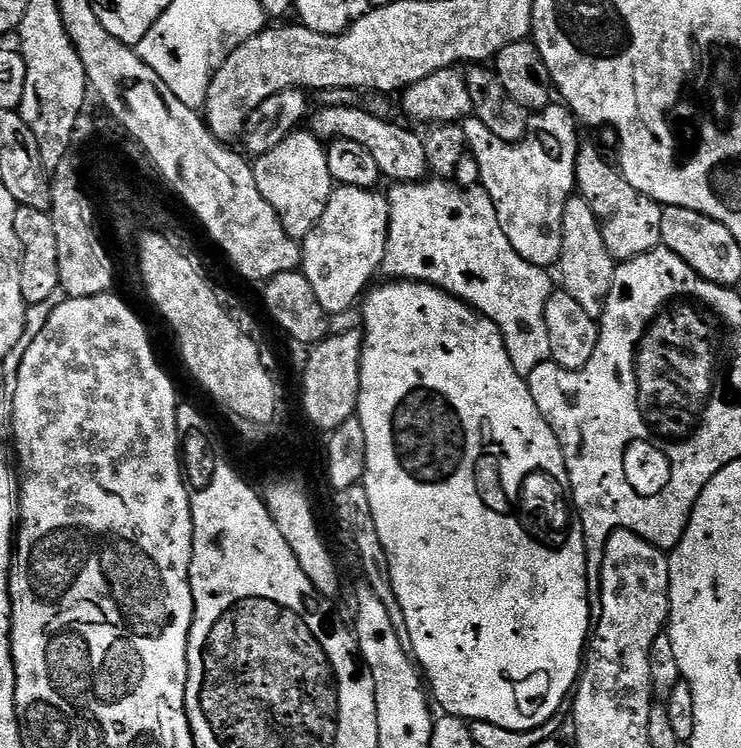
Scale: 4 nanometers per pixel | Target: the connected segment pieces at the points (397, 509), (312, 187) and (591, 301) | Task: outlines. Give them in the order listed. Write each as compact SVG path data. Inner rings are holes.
M398 279L384 283L388 284L373 287L362 300L364 349L356 416L366 434L366 470L362 483L366 498L370 498L378 538L382 538L382 546L386 546L394 598L402 610L402 618L406 618L403 635L407 647L430 689L431 699L440 703L447 715L459 716L467 722L485 720L515 732L534 730L557 715L564 699L566 704L575 689L590 639L590 621L594 616L593 605L592 608L588 605L590 585L586 582L584 531L580 517L574 511L564 451L554 430L546 418L542 418L542 410L538 410L530 394L527 379L514 370L506 342L490 318L435 284Z
M297 130L266 154L255 157L252 164L254 182L258 182L258 194L274 206L274 214L282 222L286 234L302 242L314 230L322 210L326 210L332 197L334 181L326 162L326 148L319 137L308 130Z
M574 194L566 202L566 210L562 218L562 250L558 261L562 291L570 294L586 314L600 317L604 313L606 298L610 294L612 279L616 273L617 261L613 260L610 250L606 250L606 242L602 238L602 230L594 210L585 202L583 196Z

